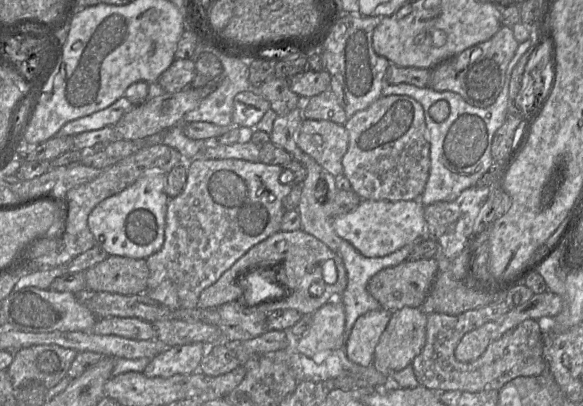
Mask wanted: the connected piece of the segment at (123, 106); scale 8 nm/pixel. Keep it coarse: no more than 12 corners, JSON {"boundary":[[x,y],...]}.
{"boundary":[[122,96],[105,109],[66,123],[56,136],[114,126],[145,98]]}

